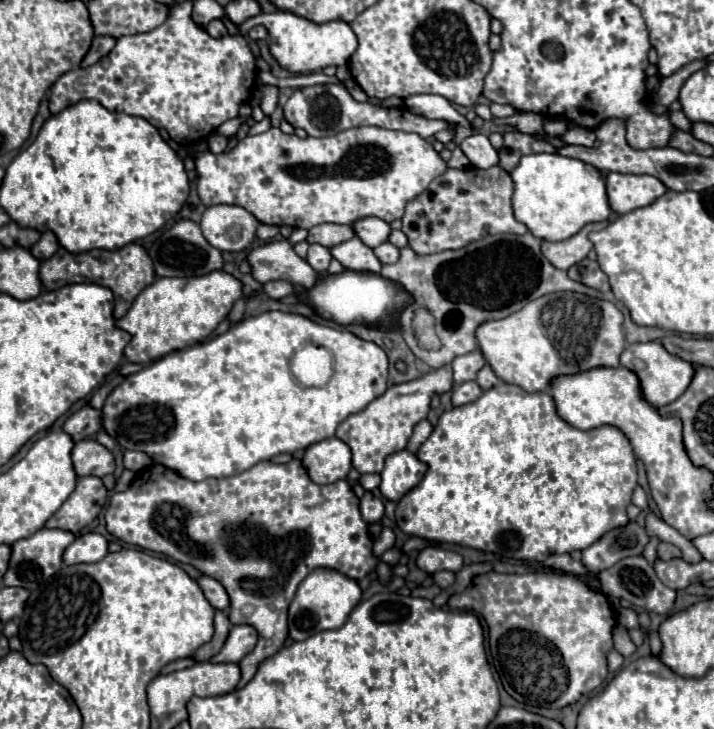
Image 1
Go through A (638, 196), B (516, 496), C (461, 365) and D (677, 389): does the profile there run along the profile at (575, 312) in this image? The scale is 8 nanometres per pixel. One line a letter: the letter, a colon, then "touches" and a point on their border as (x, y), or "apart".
A: apart
B: touches (523, 388)
C: touches (483, 355)
D: touches (621, 354)

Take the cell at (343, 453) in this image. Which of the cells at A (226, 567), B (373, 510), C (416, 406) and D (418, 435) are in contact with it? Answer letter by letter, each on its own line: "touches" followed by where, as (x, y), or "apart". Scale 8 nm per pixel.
A: touches (314, 481)
B: apart
C: touches (349, 448)
D: apart

